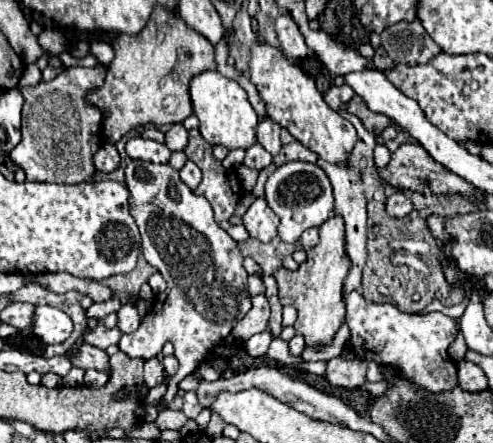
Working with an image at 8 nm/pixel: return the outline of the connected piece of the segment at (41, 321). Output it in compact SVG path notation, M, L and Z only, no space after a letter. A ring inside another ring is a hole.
M36 305L32 317L32 331L44 343L64 343L72 333L72 319L50 305Z

